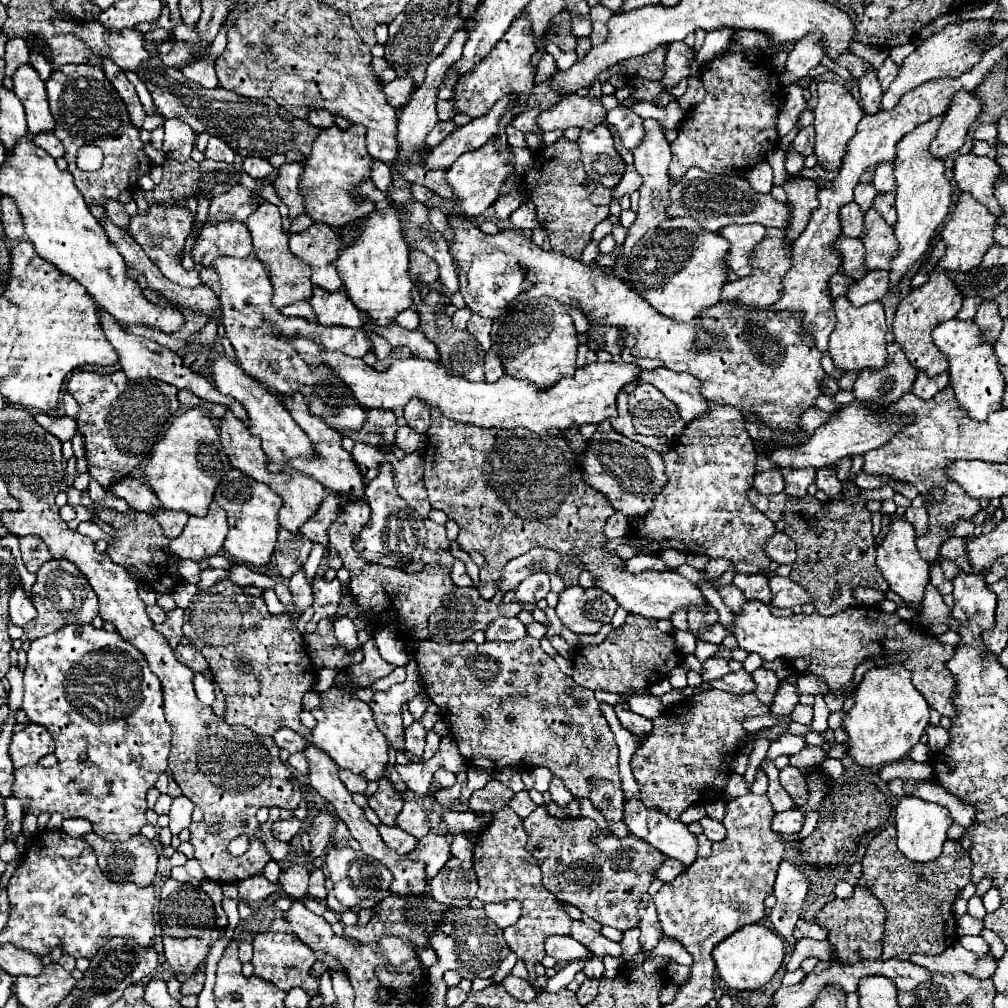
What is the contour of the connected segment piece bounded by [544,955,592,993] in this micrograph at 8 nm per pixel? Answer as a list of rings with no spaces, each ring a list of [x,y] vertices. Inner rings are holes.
[[[588,955],[588,957],[582,957],[580,961],[574,961],[574,963],[568,963],[568,965],[564,965],[562,969],[558,969],[558,973],[554,975],[554,977],[550,977],[548,979],[548,985],[546,985],[546,989],[544,991],[560,991],[560,989],[564,989],[564,987],[568,987],[568,983],[572,983],[574,981],[574,975],[578,973],[578,971],[582,971],[584,969],[584,965],[588,963],[592,959],[592,955]]]

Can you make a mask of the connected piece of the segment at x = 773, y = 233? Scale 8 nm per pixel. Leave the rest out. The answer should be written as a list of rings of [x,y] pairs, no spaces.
[[[766,229],[764,239],[754,247],[752,251],[752,273],[748,277],[740,277],[736,281],[728,281],[722,287],[722,297],[720,301],[736,301],[738,305],[748,305],[748,307],[756,307],[756,309],[766,309],[768,305],[772,305],[776,301],[776,297],[780,297],[780,281],[784,277],[784,273],[790,269],[790,245],[784,243],[784,231],[782,229]]]

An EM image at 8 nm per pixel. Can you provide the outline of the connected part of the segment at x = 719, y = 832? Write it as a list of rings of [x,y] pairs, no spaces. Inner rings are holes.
[[[704,817],[700,819],[700,825],[704,829],[704,835],[710,839],[710,841],[722,841],[724,839],[724,825],[718,823],[718,821],[712,821],[710,817]]]

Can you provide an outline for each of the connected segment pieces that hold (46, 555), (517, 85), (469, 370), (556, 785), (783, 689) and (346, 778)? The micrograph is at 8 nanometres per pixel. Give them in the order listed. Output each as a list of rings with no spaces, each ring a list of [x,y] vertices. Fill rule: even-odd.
[[[26,535],[26,537],[18,537],[18,541],[20,541],[22,561],[30,573],[36,573],[40,565],[44,565],[46,561],[52,559],[48,547],[44,545],[44,541],[40,541],[40,537]]]
[[[516,19],[510,29],[504,33],[504,37],[494,45],[494,49],[468,73],[464,73],[456,87],[454,87],[454,111],[466,113],[468,117],[480,117],[490,111],[490,107],[512,93],[522,93],[516,99],[516,105],[522,107],[528,101],[528,91],[534,87],[534,73],[536,69],[530,65],[530,57],[536,53],[536,43],[532,41],[532,35],[528,33],[528,21]]]
[[[430,291],[426,297],[422,297],[422,307],[420,307],[420,329],[424,331],[424,335],[436,343],[438,351],[440,351],[440,361],[444,361],[444,365],[448,365],[450,373],[456,373],[464,379],[470,381],[484,381],[484,349],[480,347],[480,343],[468,333],[468,331],[458,331],[452,327],[452,321],[444,315],[442,311],[436,311],[436,303],[438,303],[438,293]]]
[[[554,777],[552,783],[550,783],[550,795],[552,795],[552,801],[560,807],[566,807],[574,799],[572,793],[564,787],[564,783],[558,777]]]
[[[782,683],[776,691],[776,701],[772,703],[774,715],[790,715],[792,709],[798,705],[798,691],[790,683]]]
[[[340,769],[340,779],[350,789],[350,793],[366,793],[366,789],[368,789],[366,775],[354,775],[348,769]]]

